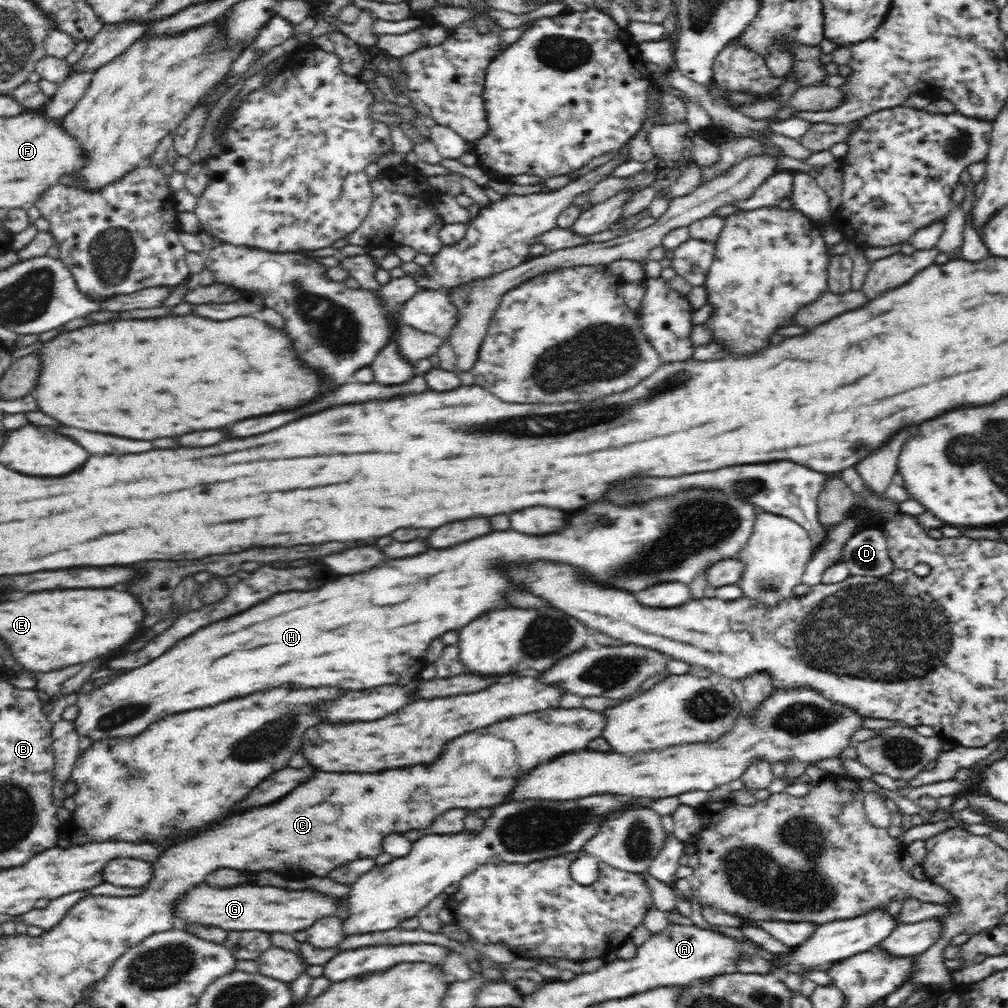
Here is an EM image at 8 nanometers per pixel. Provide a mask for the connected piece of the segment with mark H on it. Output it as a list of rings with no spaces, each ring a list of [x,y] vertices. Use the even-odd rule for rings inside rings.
[[[686,492],[686,494],[680,494],[676,496],[674,500],[658,500],[658,502],[648,502],[646,506],[636,506],[636,508],[626,508],[626,510],[618,510],[616,506],[610,506],[610,504],[604,504],[604,506],[596,506],[596,508],[590,508],[582,514],[576,514],[568,520],[568,526],[564,532],[560,534],[550,534],[550,536],[524,536],[520,532],[514,532],[514,530],[508,530],[508,532],[492,532],[488,536],[482,536],[482,538],[476,538],[476,540],[470,540],[470,542],[464,542],[464,544],[456,544],[452,548],[436,548],[436,550],[428,550],[426,554],[420,554],[420,556],[412,556],[412,558],[390,558],[386,560],[382,566],[378,568],[372,568],[368,572],[362,572],[362,574],[356,574],[356,576],[344,576],[336,582],[328,582],[326,586],[322,586],[320,590],[310,590],[310,592],[286,592],[286,594],[278,594],[274,598],[270,598],[268,602],[264,604],[258,604],[238,616],[232,616],[228,620],[222,620],[222,622],[214,622],[198,632],[194,632],[192,636],[186,636],[182,640],[178,640],[170,650],[166,650],[162,656],[158,656],[156,660],[140,666],[140,668],[134,668],[130,670],[128,674],[122,674],[118,676],[116,680],[112,680],[110,684],[104,684],[88,694],[82,694],[78,698],[78,714],[74,721],[74,730],[78,733],[79,738],[89,738],[92,742],[106,742],[106,740],[116,740],[116,738],[130,738],[130,736],[138,736],[142,732],[148,730],[148,726],[152,726],[154,722],[166,718],[166,716],[172,716],[172,714],[178,714],[178,712],[188,712],[188,710],[198,710],[198,708],[210,708],[210,706],[216,706],[220,702],[226,702],[230,698],[236,698],[236,696],[246,696],[246,694],[252,694],[252,692],[260,692],[260,690],[266,690],[266,688],[274,688],[274,686],[282,686],[282,684],[296,684],[296,688],[310,688],[310,686],[344,686],[344,688],[354,688],[354,690],[360,690],[360,688],[376,688],[376,686],[384,686],[384,684],[410,684],[414,680],[414,676],[418,676],[418,672],[422,672],[425,662],[418,664],[418,660],[422,660],[422,656],[426,653],[426,648],[430,646],[430,642],[442,636],[444,632],[448,630],[458,630],[460,626],[466,626],[470,620],[478,618],[480,614],[488,612],[490,608],[500,608],[504,606],[502,602],[502,592],[508,592],[512,590],[510,584],[494,570],[500,562],[516,562],[516,560],[536,560],[536,558],[544,558],[544,560],[560,560],[560,562],[568,562],[568,564],[574,564],[574,566],[580,566],[584,568],[586,572],[590,572],[590,576],[594,576],[594,580],[602,582],[602,584],[608,584],[608,586],[614,586],[614,588],[620,588],[621,590],[630,590],[630,592],[641,592],[646,588],[654,586],[654,584],[660,584],[665,582],[678,581],[682,584],[693,583],[698,575],[698,572],[703,571],[706,566],[718,560],[727,559],[728,557],[736,556],[737,552],[746,544],[748,537],[751,535],[754,521],[756,520],[756,515],[760,512],[758,508],[752,506],[751,504],[746,504],[742,502],[739,498],[728,494],[718,494],[718,492]],[[390,576],[406,576],[408,582],[402,582],[404,588],[402,588],[402,598],[400,598],[400,584],[396,586],[386,586]]]

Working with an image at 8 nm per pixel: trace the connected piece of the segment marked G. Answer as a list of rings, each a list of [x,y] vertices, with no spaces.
[[[250,880],[232,888],[212,888],[206,883],[196,886],[186,894],[178,904],[178,916],[182,920],[218,927],[226,931],[256,930],[262,932],[281,932],[292,934],[308,930],[320,918],[338,916],[346,908],[346,897],[334,897],[310,890],[280,890],[280,888],[262,888]]]

